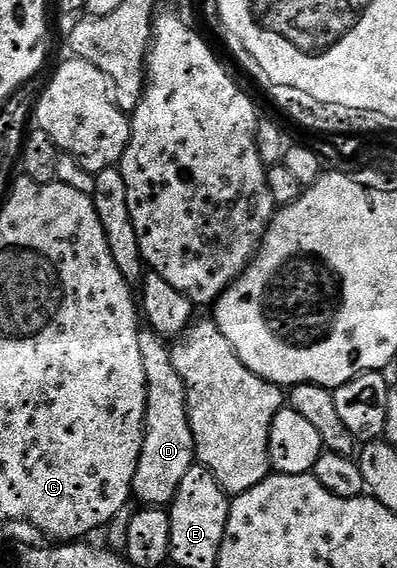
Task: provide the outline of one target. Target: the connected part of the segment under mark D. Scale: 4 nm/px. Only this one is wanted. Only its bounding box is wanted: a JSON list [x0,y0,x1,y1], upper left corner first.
[131,330,196,508]

